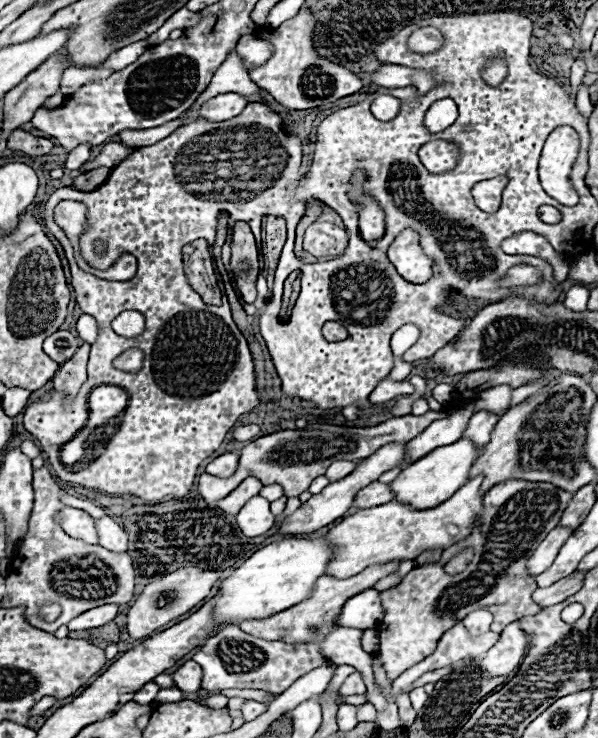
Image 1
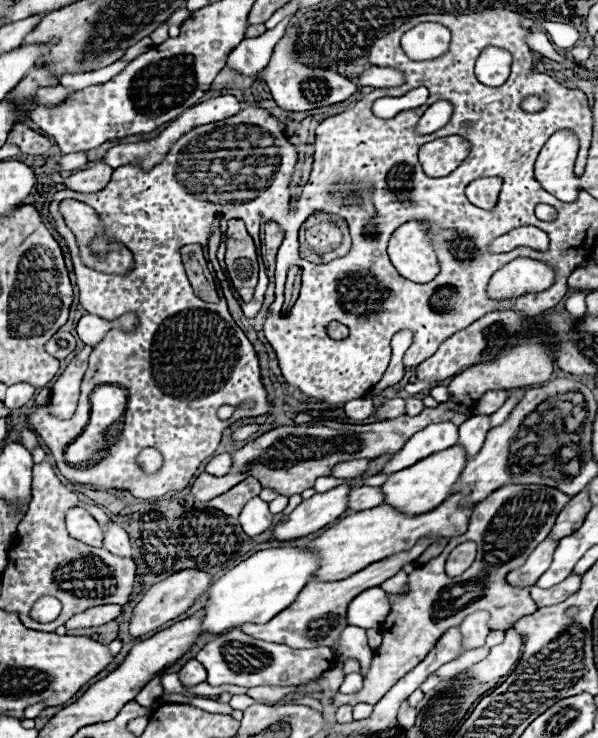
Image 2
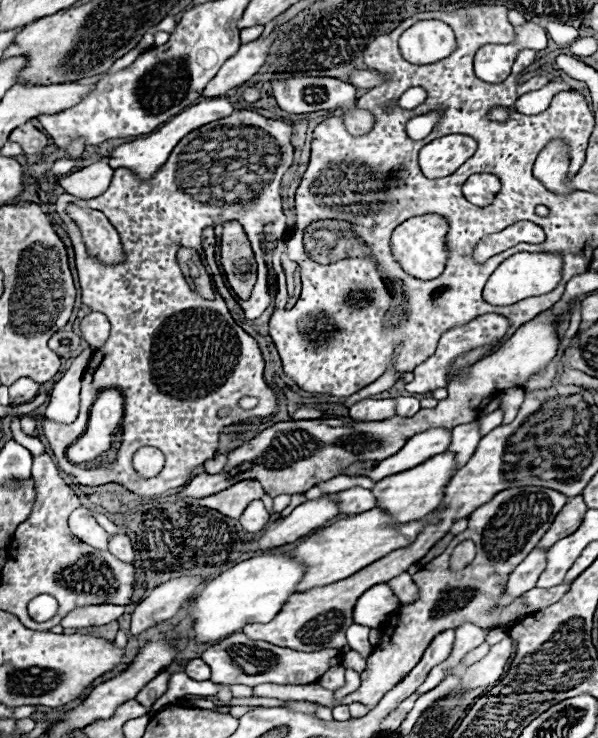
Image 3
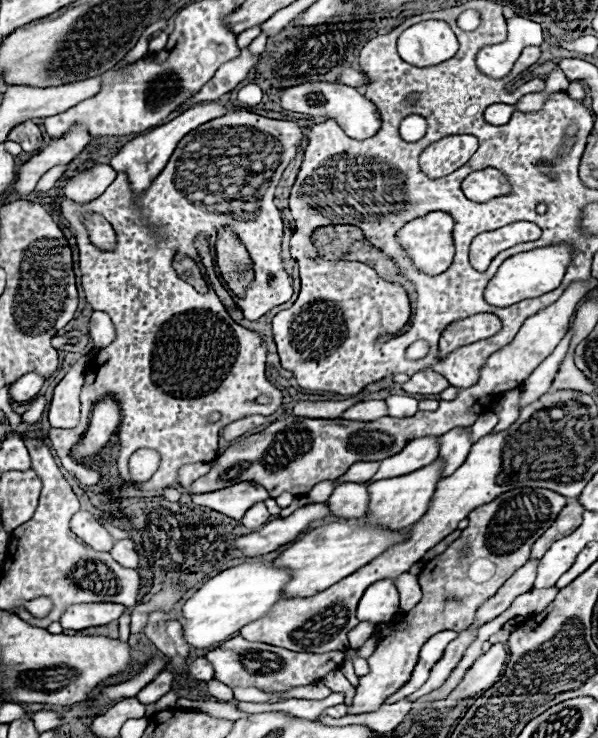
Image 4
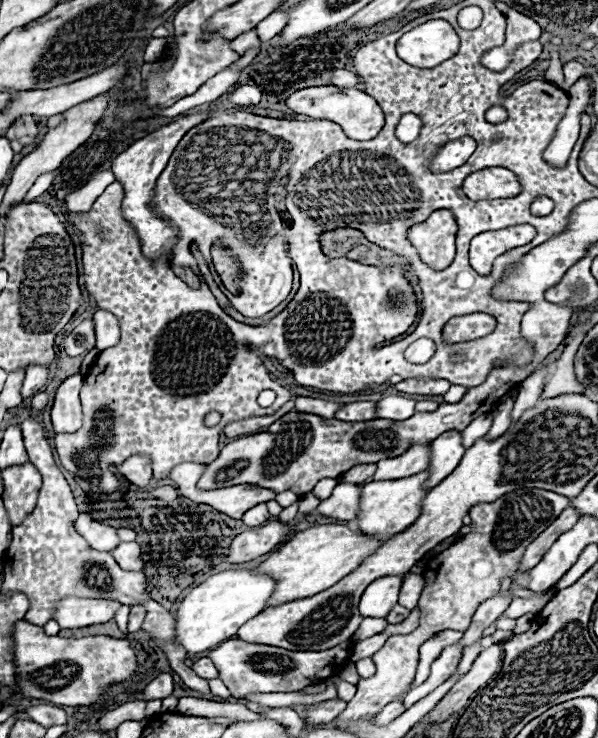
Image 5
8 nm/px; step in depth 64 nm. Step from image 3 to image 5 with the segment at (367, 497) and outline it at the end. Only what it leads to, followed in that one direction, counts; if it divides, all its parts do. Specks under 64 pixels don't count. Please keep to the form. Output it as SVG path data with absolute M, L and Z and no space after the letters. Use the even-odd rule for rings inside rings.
M338 484L330 498L322 500L320 506L316 508L316 514L334 518L334 520L354 520L358 516L358 496L360 496L360 486L356 484Z

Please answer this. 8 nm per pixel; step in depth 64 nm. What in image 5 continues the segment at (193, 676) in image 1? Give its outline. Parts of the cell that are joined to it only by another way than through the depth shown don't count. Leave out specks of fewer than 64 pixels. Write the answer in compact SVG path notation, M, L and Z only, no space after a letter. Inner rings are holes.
M200 658L194 666L194 672L206 680L212 680L212 678L218 678L218 668L214 666L214 662L210 658Z

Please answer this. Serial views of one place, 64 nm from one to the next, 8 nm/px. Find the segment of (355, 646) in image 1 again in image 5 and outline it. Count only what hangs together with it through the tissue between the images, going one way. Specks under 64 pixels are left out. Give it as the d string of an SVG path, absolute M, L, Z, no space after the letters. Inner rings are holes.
M364 618L352 640L360 642L360 640L364 640L364 638L370 638L370 636L374 636L374 634L380 634L380 632L386 630L386 626L388 626L386 618Z

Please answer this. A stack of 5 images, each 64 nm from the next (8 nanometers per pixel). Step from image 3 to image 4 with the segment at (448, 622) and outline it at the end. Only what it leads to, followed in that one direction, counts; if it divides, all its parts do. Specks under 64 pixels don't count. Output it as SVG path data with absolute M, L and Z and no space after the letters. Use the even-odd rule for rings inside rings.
M516 488L500 494L494 502L490 502L488 512L482 512L482 516L472 516L468 528L462 530L462 536L452 542L446 552L432 558L418 576L422 586L422 600L404 614L404 620L408 620L410 628L382 638L376 652L368 658L370 674L360 678L352 706L348 706L348 714L374 712L386 702L388 696L398 692L410 680L418 652L430 636L442 630L462 632L468 628L474 620L476 608L484 600L492 598L500 586L520 566L526 564L530 546L544 534L544 530L560 514L560 508L566 504L568 498L552 490Z

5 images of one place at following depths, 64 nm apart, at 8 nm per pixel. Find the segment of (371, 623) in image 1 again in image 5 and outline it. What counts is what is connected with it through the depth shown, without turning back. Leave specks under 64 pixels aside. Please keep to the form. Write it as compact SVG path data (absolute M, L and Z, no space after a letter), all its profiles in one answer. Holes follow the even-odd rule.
M406 574L376 578L366 588L366 592L362 594L362 600L360 600L362 616L380 616L380 618L386 618L390 608L398 602L398 594L400 594L404 576Z

